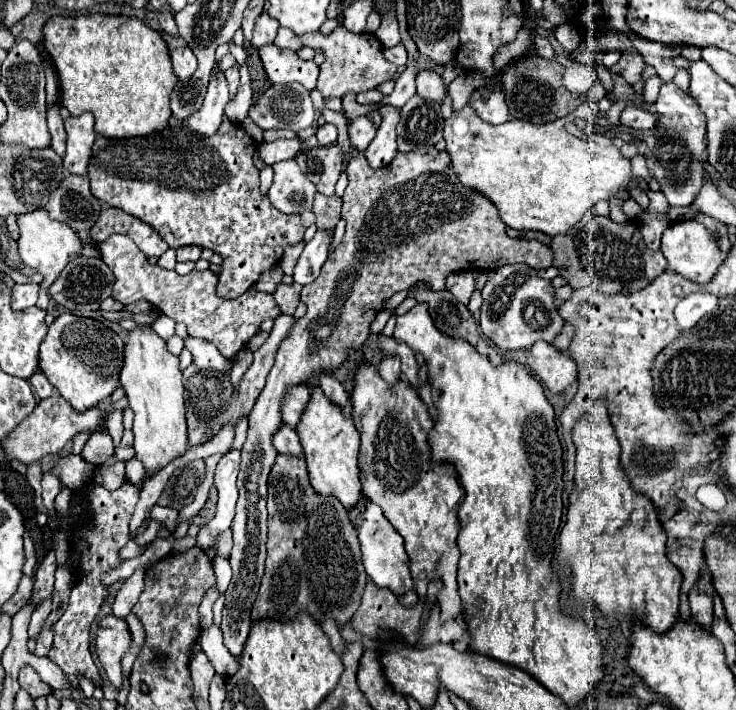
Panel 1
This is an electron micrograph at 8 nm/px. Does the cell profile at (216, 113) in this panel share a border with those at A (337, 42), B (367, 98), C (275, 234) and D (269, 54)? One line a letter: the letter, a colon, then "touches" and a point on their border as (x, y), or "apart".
A: apart
B: apart
C: touches (197, 134)
D: apart

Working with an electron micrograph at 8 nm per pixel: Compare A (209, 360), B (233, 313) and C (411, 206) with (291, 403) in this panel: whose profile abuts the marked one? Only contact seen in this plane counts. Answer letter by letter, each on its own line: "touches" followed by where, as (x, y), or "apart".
A: apart
B: apart
C: touches (285, 398)

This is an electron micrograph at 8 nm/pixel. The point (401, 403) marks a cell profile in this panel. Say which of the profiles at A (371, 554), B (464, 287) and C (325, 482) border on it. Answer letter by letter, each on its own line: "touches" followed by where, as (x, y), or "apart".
A: touches (398, 534)
B: apart
C: touches (359, 453)

